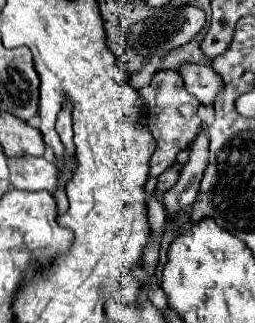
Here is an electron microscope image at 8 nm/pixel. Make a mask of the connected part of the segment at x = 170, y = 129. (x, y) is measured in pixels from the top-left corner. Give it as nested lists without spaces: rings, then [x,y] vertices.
[[[160,70],[152,76],[150,86],[140,90],[146,112],[148,112],[148,128],[156,140],[156,150],[150,158],[150,176],[160,176],[166,168],[170,168],[176,162],[176,154],[180,150],[188,150],[188,146],[194,142],[200,130],[200,118],[198,118],[198,106],[200,102],[184,88],[184,80],[178,72],[172,70]]]

